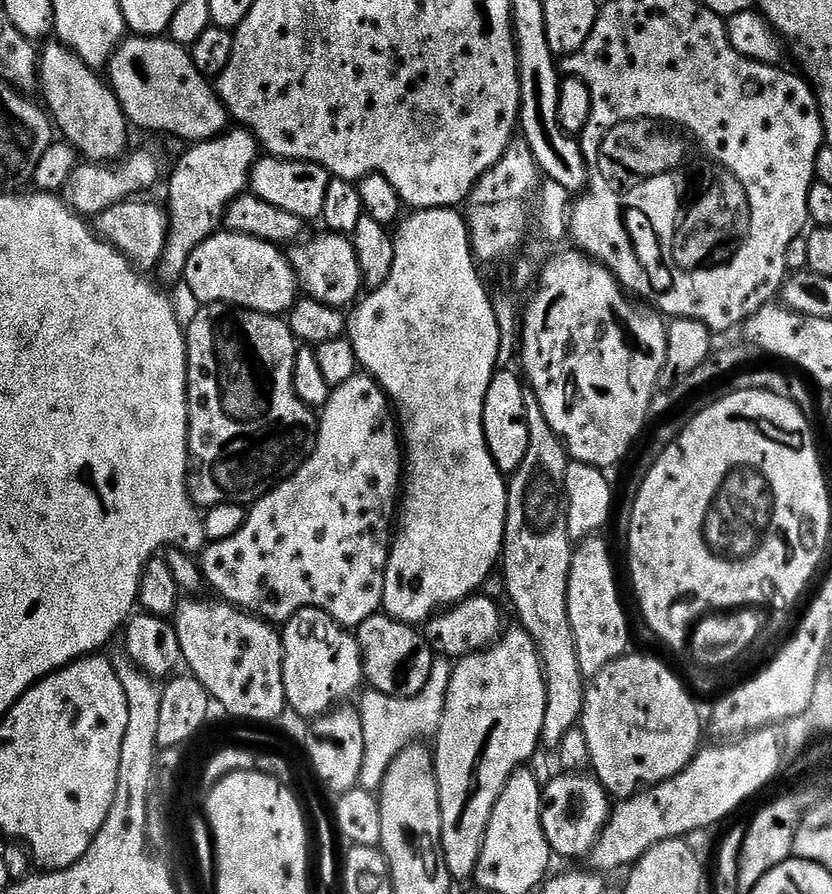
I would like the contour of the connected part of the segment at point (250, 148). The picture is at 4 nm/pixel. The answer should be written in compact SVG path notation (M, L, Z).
M243 126L229 127L213 140L201 140L189 148L189 152L181 154L168 180L168 237L158 269L159 279L165 285L183 281L190 254L207 236L216 235L228 204L249 191L252 168L262 152L256 135Z

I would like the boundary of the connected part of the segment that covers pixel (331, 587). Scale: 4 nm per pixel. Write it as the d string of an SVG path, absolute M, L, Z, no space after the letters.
M357 374L346 382L335 385L332 397L326 402L326 406L319 413L320 433L316 439L316 449L308 461L295 472L289 480L283 480L277 488L265 494L260 500L248 508L248 520L234 534L234 538L226 538L209 543L203 549L198 563L204 570L204 579L209 589L213 588L219 599L235 604L237 608L260 617L261 620L271 622L276 626L287 624L288 620L298 614L303 608L320 608L326 614L330 614L339 624L343 624L349 630L359 629L366 618L377 615L384 603L384 583L386 582L386 566L388 555L392 552L394 539L394 521L398 516L398 501L402 496L402 479L400 480L400 452L402 453L402 436L398 431L397 421L390 411L390 401L383 388L367 374Z

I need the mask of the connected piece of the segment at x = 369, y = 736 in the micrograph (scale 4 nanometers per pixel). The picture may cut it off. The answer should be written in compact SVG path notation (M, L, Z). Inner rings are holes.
M447 658L437 659L436 665L432 667L432 676L419 696L394 698L375 690L368 690L368 693L365 691L359 697L361 700L360 704L358 703L358 711L362 718L362 734L366 737L366 754L362 760L359 787L365 788L367 792L379 793L386 772L390 770L390 764L398 758L400 751L408 744L423 741L423 736L432 738L439 732L453 667L453 661Z

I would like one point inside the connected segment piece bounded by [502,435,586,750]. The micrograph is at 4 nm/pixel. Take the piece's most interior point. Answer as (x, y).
(537, 556)

